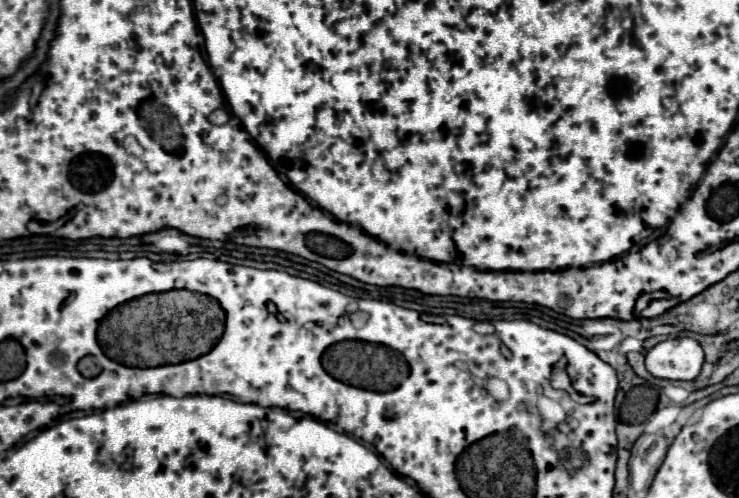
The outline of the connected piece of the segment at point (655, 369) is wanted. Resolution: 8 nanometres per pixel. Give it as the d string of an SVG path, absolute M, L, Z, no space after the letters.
M689 336L659 342L645 356L645 368L655 378L693 380L703 366L703 348Z

